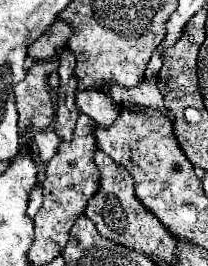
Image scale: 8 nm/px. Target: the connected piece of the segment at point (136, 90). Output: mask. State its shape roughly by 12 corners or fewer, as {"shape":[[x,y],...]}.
{"shape":[[140,81],[132,89],[100,89],[116,103],[136,101],[164,109],[164,99],[154,81]]}

